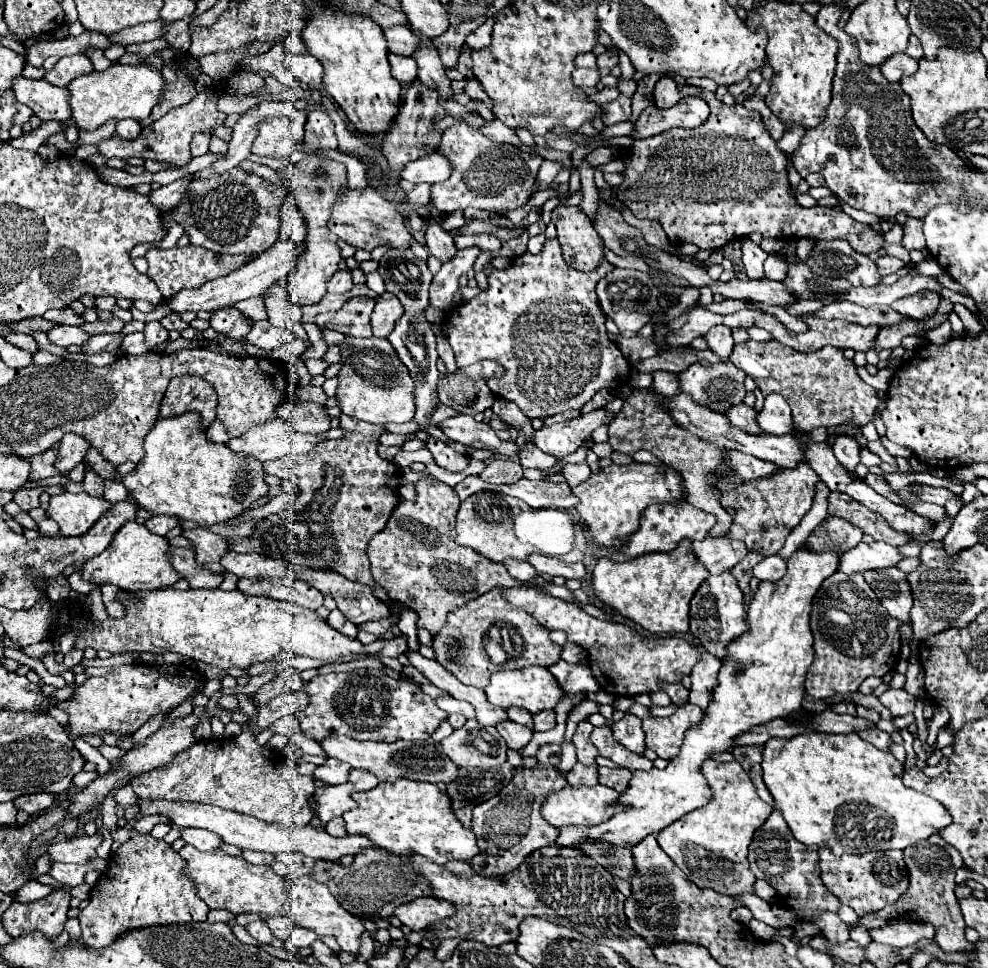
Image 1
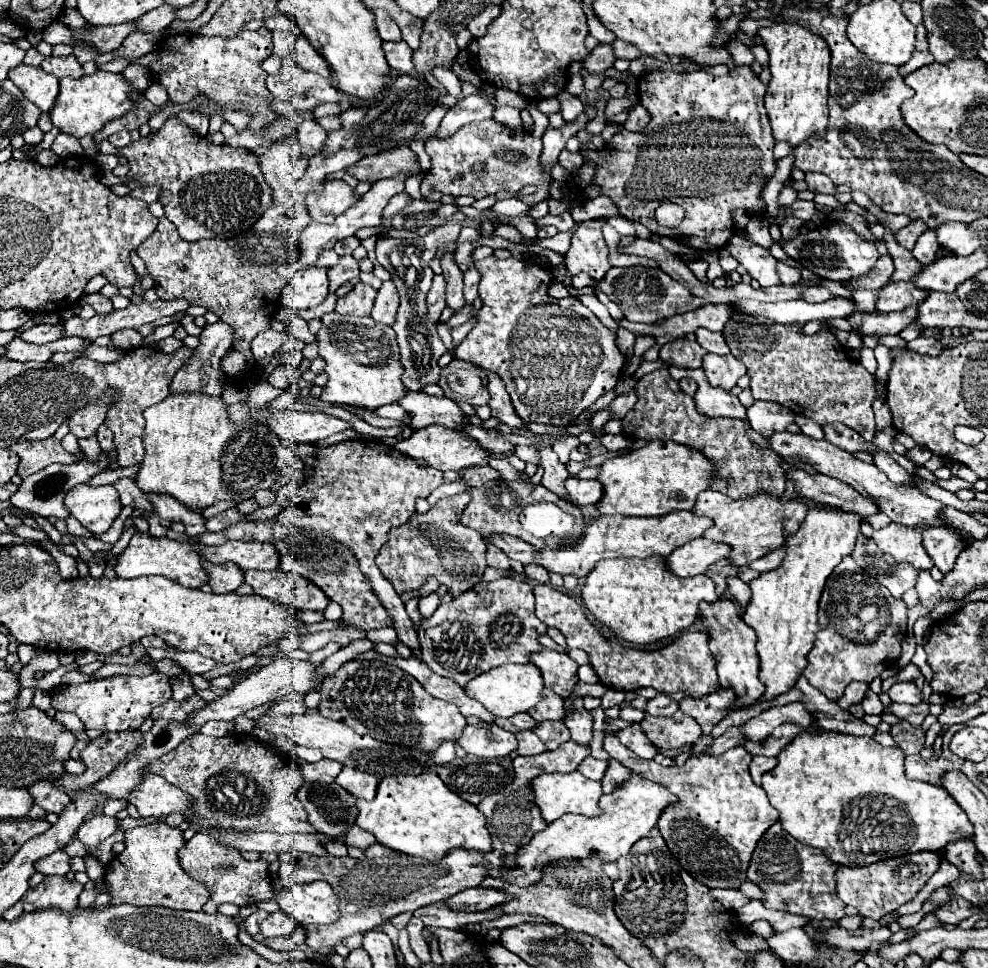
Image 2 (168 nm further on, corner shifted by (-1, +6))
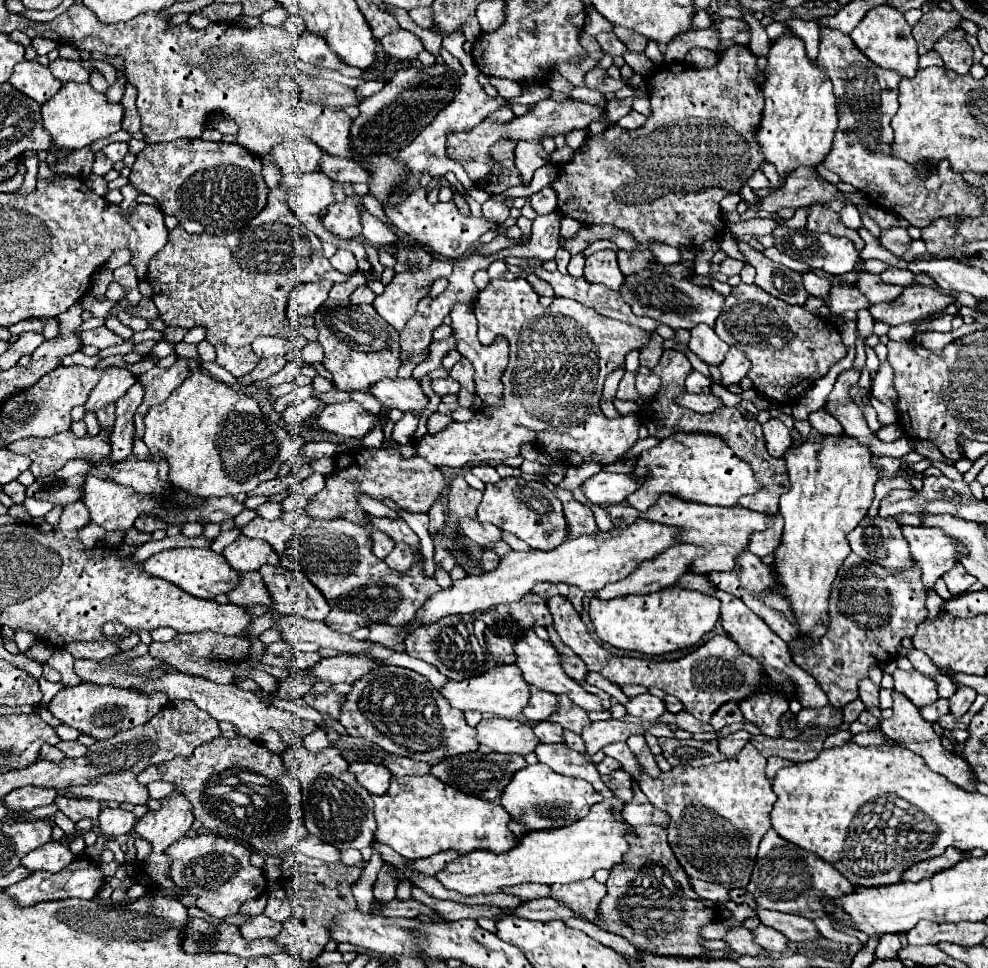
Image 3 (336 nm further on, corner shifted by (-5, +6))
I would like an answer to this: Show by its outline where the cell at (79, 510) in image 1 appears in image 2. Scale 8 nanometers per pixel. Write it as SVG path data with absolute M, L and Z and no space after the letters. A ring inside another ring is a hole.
M87 483L77 485L67 493L65 505L71 511L71 517L79 519L95 535L105 533L123 509L113 485L93 487Z

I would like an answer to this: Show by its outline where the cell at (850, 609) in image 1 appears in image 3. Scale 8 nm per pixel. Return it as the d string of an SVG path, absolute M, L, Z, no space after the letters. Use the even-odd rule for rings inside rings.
M851 553L847 559L845 559L845 563L839 567L839 573L837 573L837 577L835 577L835 581L833 581L833 589L831 589L831 597L829 597L829 631L827 631L827 635L821 639L821 643L819 643L819 647L815 649L815 657L803 657L803 649L795 649L795 643L793 643L793 649L791 649L791 653L795 653L793 655L793 661L803 669L803 671L807 671L809 675L813 675L815 677L815 681L821 685L821 689L825 691L825 695L829 697L829 703L835 707L835 709L841 709L843 705L847 705L849 701L853 701L855 697L857 697L857 693L859 693L859 681L861 679L865 679L865 677L869 677L869 669L873 669L873 667L879 667L879 665L883 665L885 661L887 663L891 663L891 661L895 661L897 659L897 655L901 653L901 639L903 639L903 635L915 635L915 631L917 631L917 625L921 625L923 621L925 621L925 617L927 617L927 607L925 607L925 597L927 597L927 589L923 587L923 583L921 583L921 569L915 565L911 571L903 571L903 573L897 573L897 575L893 575L893 573L889 573L889 571L885 571L883 567L879 567L879 565L873 565L873 563L869 563L869 561L865 561L865 559L861 559L859 555L855 555L855 553ZM841 641L849 641L849 647L845 649L843 645L841 645Z

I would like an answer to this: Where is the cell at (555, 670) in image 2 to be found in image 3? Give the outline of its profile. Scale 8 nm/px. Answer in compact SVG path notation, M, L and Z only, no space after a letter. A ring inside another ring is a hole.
M527 631L525 637L515 645L515 655L517 655L517 667L523 671L525 681L529 681L531 685L535 685L537 689L555 693L555 695L569 695L569 699L577 705L581 705L585 711L601 711L601 699L589 691L585 691L573 677L569 677L561 665L561 655L557 653L557 649L553 647L551 641L541 641L535 631Z

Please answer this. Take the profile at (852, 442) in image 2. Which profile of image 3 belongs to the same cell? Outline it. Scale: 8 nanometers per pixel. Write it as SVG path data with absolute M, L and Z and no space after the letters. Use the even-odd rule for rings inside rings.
M815 411L815 413L811 413L809 415L809 423L811 423L811 427L815 427L823 435L837 437L837 435L843 433L841 423L835 417L831 417L827 411Z

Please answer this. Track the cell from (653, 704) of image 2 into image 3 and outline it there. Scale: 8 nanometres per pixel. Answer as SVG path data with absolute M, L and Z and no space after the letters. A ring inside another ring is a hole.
M645 693L645 695L629 699L625 709L633 717L641 717L645 721L655 721L665 711L665 703L659 697L653 697L651 693Z

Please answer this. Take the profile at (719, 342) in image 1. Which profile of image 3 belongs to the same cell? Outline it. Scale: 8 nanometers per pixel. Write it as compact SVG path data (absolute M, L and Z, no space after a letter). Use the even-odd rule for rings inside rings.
M697 325L691 329L689 349L707 365L719 365L729 351L729 345L717 337L717 333L709 325Z

